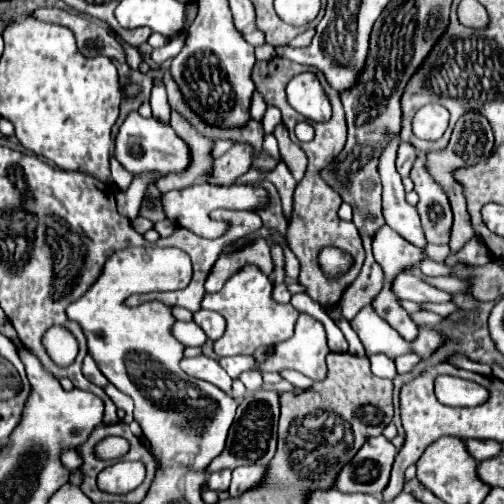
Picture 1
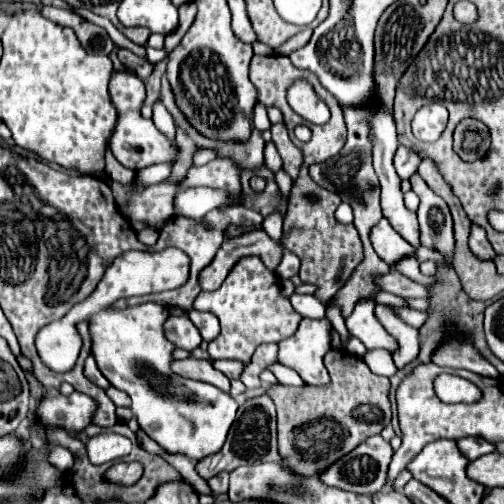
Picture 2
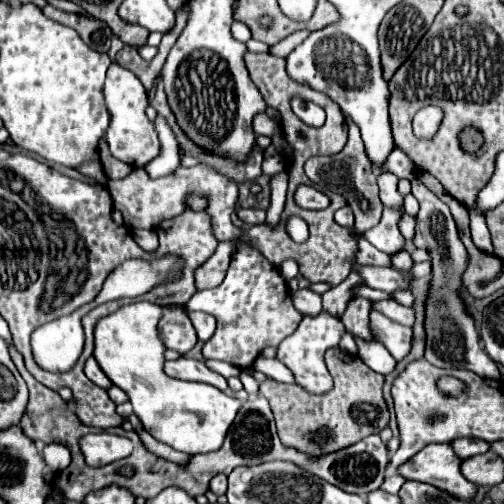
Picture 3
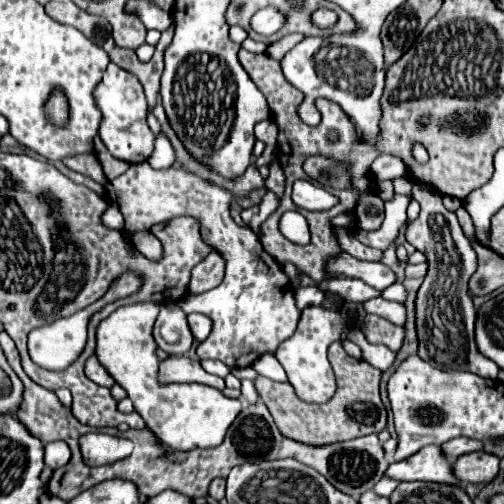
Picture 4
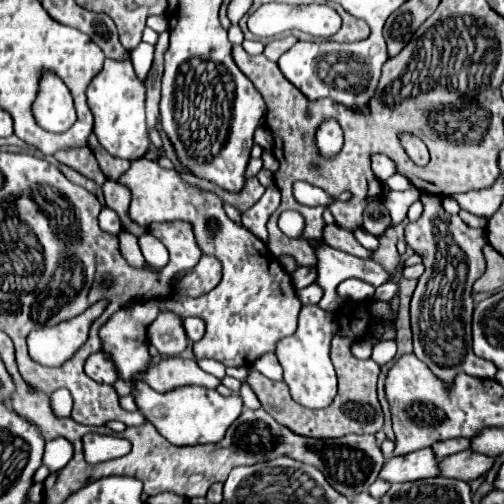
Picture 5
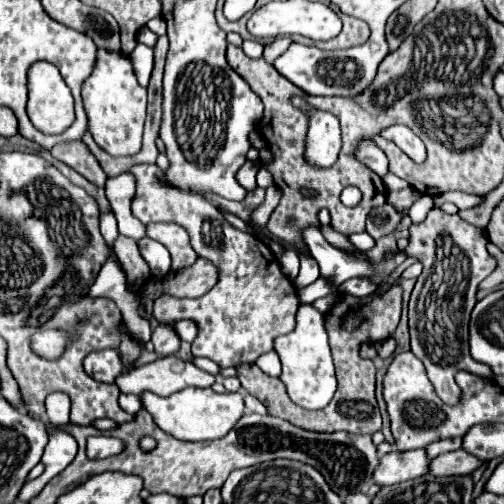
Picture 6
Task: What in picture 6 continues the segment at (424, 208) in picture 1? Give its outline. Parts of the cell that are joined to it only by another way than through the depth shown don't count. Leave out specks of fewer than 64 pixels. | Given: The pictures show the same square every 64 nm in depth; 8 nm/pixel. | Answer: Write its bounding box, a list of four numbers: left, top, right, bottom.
[404,208,496,404]

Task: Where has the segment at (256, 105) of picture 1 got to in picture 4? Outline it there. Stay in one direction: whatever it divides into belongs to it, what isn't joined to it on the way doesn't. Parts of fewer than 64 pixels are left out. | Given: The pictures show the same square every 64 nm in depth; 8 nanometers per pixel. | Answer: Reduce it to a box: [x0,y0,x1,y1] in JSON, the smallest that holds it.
[256,118,278,146]

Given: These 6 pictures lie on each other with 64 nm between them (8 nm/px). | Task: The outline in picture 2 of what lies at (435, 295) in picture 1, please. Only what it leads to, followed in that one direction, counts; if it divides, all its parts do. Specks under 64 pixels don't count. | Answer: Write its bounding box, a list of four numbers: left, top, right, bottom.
[378,270,430,298]

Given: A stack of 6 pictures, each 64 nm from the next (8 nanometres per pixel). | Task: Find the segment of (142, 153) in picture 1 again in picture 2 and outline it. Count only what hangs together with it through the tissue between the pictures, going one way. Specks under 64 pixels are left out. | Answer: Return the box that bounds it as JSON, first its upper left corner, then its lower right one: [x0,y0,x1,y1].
[108,72,178,172]

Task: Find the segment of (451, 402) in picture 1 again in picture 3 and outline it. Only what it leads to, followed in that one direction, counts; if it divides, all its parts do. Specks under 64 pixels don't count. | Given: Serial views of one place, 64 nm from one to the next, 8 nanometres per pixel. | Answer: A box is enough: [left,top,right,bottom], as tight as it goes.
[438,376,466,396]

